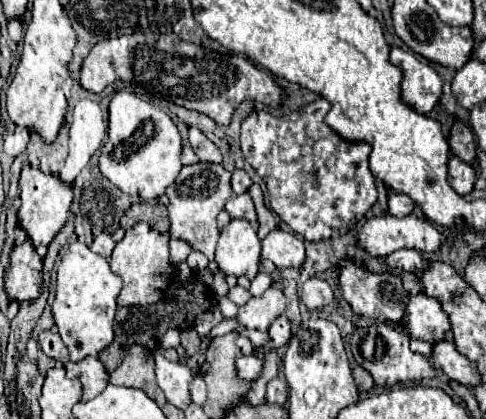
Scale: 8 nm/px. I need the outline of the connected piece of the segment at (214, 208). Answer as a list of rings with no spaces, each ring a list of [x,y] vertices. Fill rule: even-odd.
[[[196,163],[182,167],[174,185],[166,189],[170,199],[168,213],[170,213],[170,237],[186,241],[192,249],[202,251],[210,261],[214,261],[214,251],[218,243],[218,229],[216,217],[224,209],[224,203],[234,195],[230,187],[232,173],[226,171],[222,165],[214,163]]]

